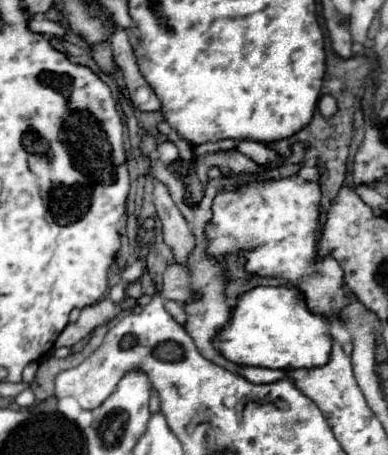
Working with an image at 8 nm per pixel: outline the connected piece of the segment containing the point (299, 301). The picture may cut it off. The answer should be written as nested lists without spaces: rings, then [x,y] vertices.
[[[256,287],[240,295],[230,323],[214,339],[216,349],[238,365],[268,369],[314,369],[330,361],[332,317],[312,313],[298,287]]]

